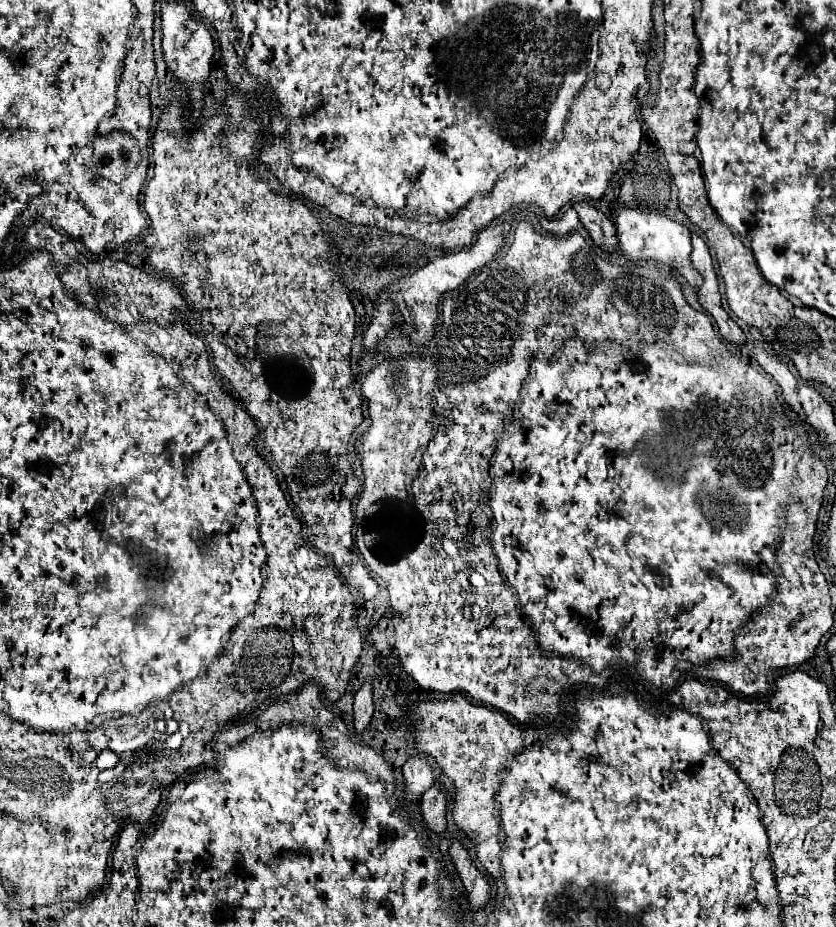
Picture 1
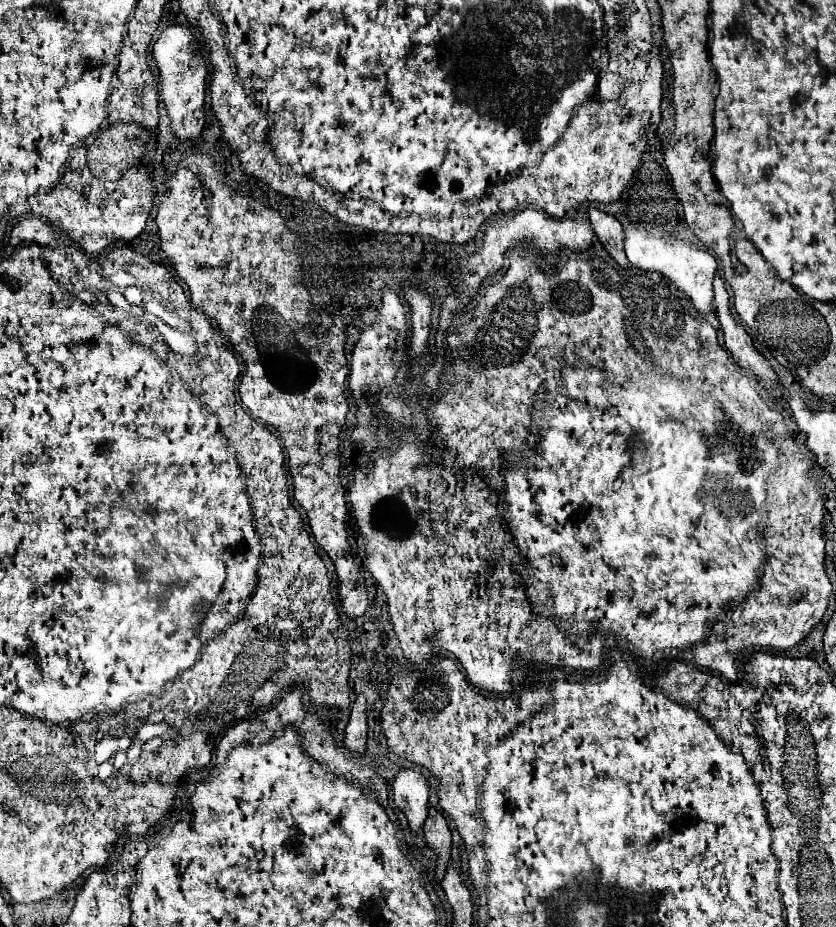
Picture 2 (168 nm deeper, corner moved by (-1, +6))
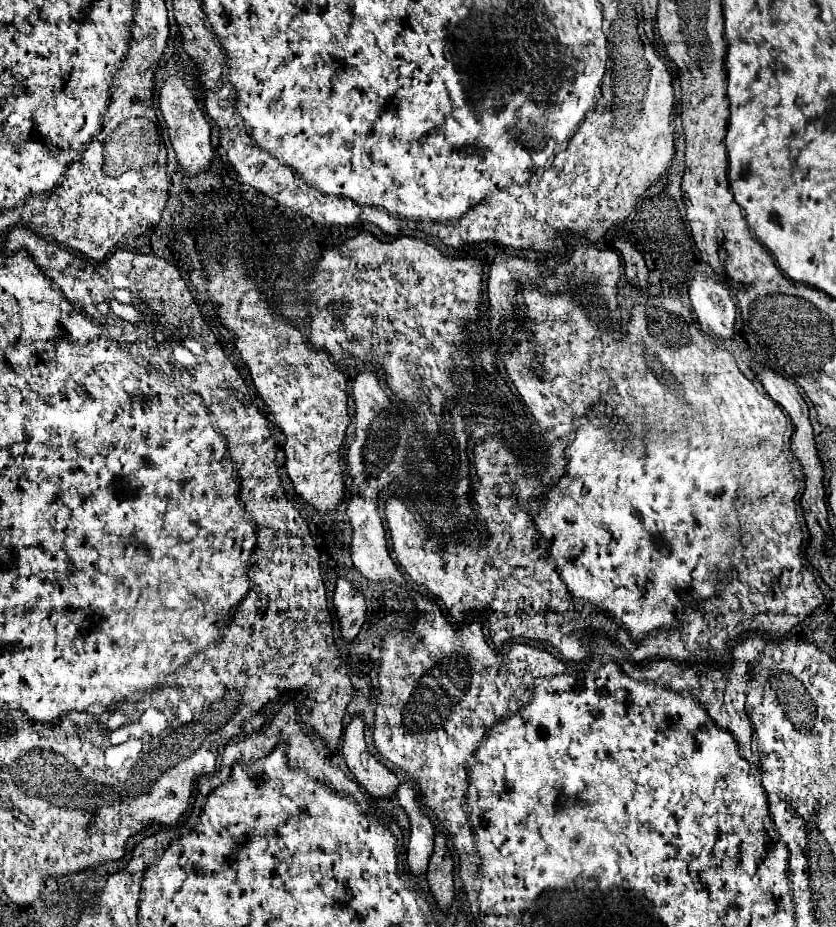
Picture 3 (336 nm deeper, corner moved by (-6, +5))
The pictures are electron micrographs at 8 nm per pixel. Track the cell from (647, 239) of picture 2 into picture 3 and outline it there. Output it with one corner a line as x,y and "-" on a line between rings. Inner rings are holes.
696,272
688,288
698,324
706,334
730,340
734,334
736,306
728,290
706,272

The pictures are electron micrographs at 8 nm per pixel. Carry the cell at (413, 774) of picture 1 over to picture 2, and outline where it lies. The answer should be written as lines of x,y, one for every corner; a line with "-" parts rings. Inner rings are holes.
403,769
393,779
393,801
405,813
409,827
417,833
427,819
429,785
427,779
413,769

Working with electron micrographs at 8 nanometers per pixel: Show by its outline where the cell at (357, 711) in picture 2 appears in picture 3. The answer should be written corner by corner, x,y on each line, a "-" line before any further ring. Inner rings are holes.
360,714
352,718
348,728
344,730
342,754
350,772
366,788
366,792
382,800
396,792
398,778
368,752
366,740
364,740
364,726
366,724

